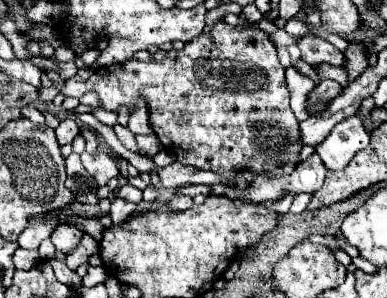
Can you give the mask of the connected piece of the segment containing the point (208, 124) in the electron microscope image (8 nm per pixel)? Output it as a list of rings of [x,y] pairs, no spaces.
[[[225,21],[215,25],[207,25],[203,33],[185,43],[181,51],[167,51],[163,61],[125,61],[115,67],[99,67],[87,81],[79,75],[65,81],[61,93],[65,97],[81,97],[89,89],[97,91],[99,99],[103,101],[103,109],[117,111],[121,105],[129,109],[135,107],[137,97],[145,97],[151,127],[159,137],[161,145],[183,165],[191,165],[203,171],[215,171],[223,185],[235,187],[235,177],[239,171],[255,171],[273,173],[279,177],[283,171],[293,173],[295,167],[301,163],[301,131],[299,121],[295,119],[291,105],[289,105],[289,89],[285,83],[285,69],[279,63],[277,49],[271,43],[269,35],[263,33],[259,27],[231,27]]]

